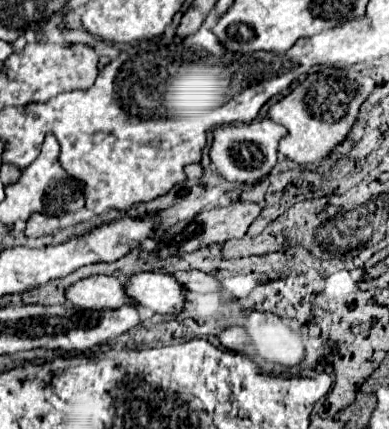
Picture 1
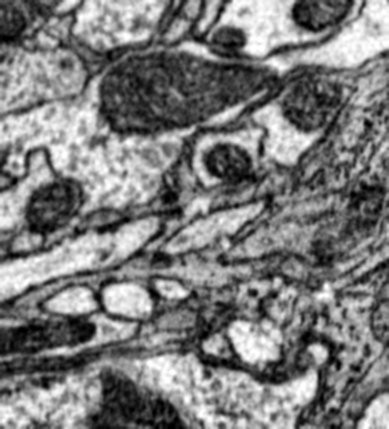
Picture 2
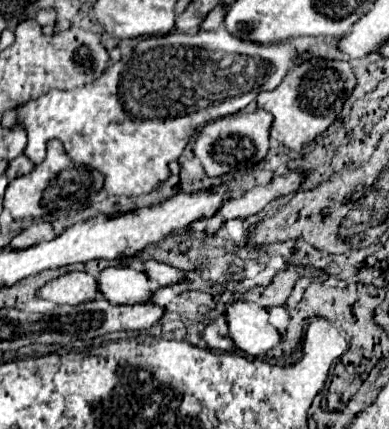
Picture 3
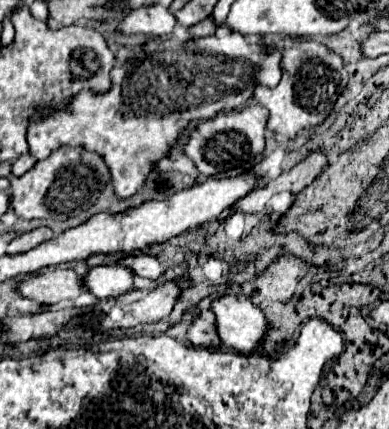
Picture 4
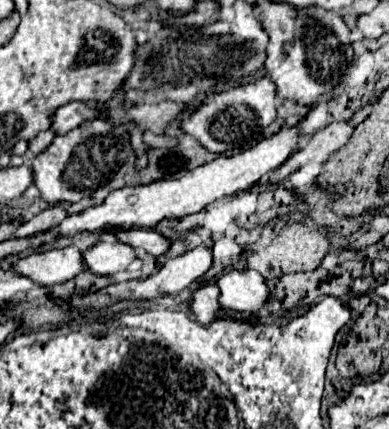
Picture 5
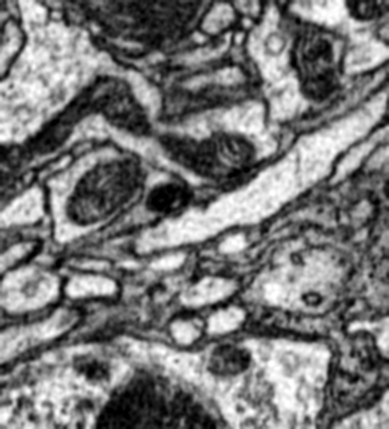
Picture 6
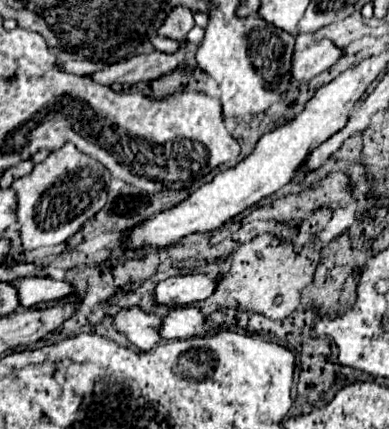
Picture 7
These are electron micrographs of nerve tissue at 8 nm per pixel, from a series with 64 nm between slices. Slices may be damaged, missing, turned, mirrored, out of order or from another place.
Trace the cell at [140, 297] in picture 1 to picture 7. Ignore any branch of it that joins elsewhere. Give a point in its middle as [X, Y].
[35, 291]

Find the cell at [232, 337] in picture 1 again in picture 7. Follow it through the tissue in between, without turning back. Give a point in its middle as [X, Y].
[139, 327]

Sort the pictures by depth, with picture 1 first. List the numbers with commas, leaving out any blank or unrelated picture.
1, 2, 3, 4, 5, 6, 7

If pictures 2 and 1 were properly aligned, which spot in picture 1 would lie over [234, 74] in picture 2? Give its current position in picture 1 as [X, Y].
[248, 65]

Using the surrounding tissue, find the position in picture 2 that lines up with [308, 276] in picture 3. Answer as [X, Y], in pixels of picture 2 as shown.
[296, 285]

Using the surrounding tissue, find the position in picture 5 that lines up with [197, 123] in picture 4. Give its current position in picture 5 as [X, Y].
[212, 101]

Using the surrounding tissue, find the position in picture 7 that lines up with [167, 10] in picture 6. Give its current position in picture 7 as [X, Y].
[127, 16]

